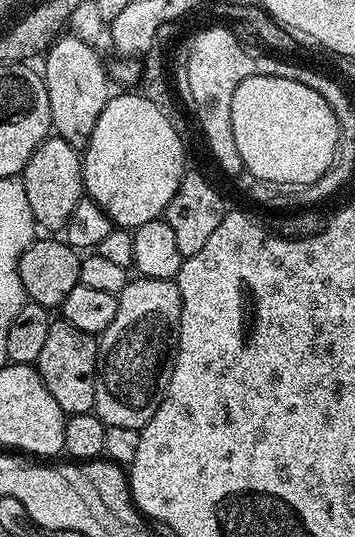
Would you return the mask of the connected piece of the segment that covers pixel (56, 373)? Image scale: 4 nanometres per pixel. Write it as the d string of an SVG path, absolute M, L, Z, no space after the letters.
M66 322L52 323L45 346L37 361L39 377L45 382L57 406L67 415L85 414L95 406L95 386L99 366L99 346L96 337L77 330Z

